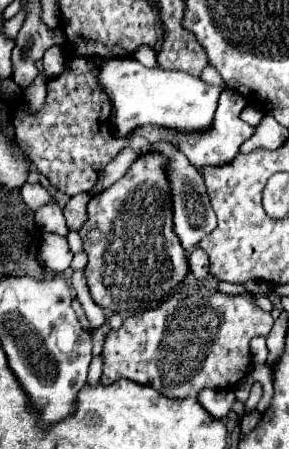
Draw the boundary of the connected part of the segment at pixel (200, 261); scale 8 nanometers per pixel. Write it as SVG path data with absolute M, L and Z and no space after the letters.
M194 247L188 253L188 267L194 273L194 277L200 277L200 279L206 277L208 275L208 257L206 257L206 253L202 253L202 249Z

